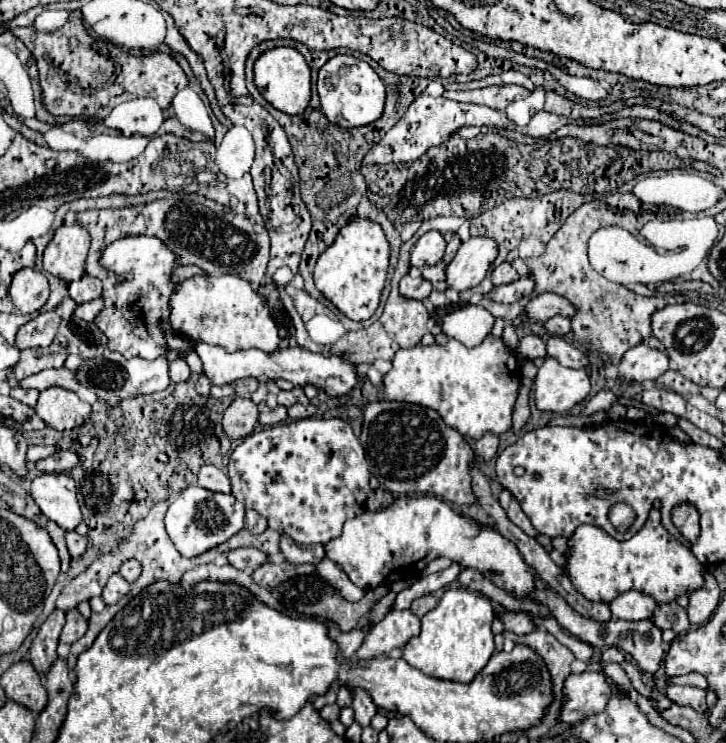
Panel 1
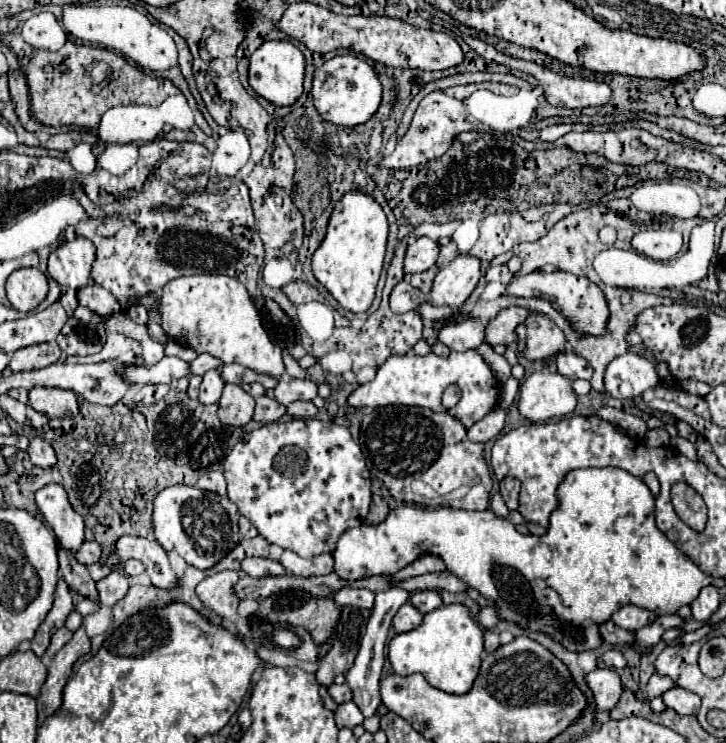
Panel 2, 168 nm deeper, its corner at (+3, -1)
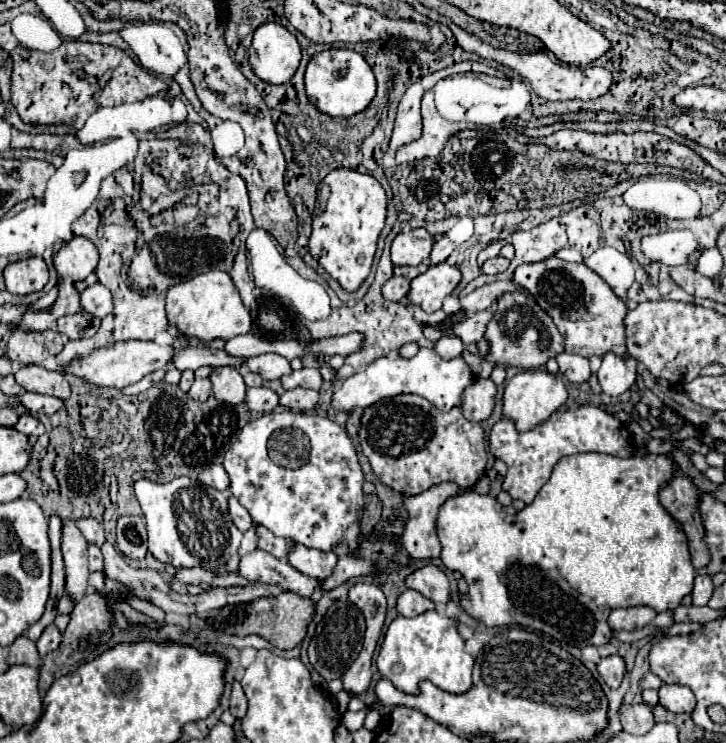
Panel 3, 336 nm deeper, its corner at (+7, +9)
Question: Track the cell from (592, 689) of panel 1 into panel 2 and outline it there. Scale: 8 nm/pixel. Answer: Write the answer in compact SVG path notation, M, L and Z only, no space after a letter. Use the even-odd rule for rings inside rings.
M598 667L596 671L586 675L586 681L596 697L598 711L610 711L618 703L622 695L622 681L614 669Z

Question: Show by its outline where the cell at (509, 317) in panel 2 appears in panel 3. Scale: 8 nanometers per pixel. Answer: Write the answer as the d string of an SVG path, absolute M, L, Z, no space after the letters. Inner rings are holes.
M490 309L478 311L472 317L466 317L462 323L458 323L454 327L454 335L460 337L464 341L464 345L476 343L476 341L480 341L484 337L484 331L486 331L486 325L488 325L490 319L492 319L492 311Z

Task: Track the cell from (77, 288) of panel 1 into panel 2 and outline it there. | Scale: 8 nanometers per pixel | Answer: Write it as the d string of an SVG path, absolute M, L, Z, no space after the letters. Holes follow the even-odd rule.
M94 281L78 291L78 301L80 301L82 307L88 307L90 311L94 311L100 317L108 317L108 315L118 315L120 313L120 303L112 297L112 293L102 289Z

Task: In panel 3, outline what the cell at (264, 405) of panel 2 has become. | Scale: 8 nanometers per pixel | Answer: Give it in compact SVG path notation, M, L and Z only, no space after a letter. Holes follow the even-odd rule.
M252 387L246 393L246 405L254 413L270 413L278 405L278 395L268 387Z

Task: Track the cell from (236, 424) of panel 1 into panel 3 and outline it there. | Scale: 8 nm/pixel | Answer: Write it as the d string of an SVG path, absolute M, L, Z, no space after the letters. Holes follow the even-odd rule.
M216 367L210 373L212 391L214 397L220 403L238 405L246 399L246 383L242 381L242 375L232 367Z

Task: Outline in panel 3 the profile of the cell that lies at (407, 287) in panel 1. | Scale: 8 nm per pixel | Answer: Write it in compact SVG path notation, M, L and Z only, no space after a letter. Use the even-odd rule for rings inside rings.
M394 275L390 277L384 287L382 287L382 295L388 299L388 301L404 301L406 295L410 291L410 281L402 275Z

